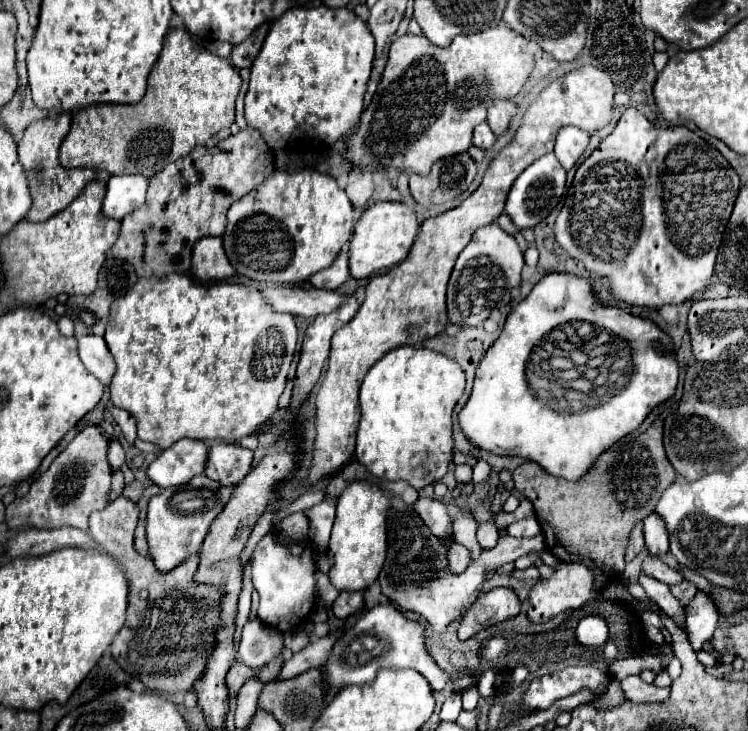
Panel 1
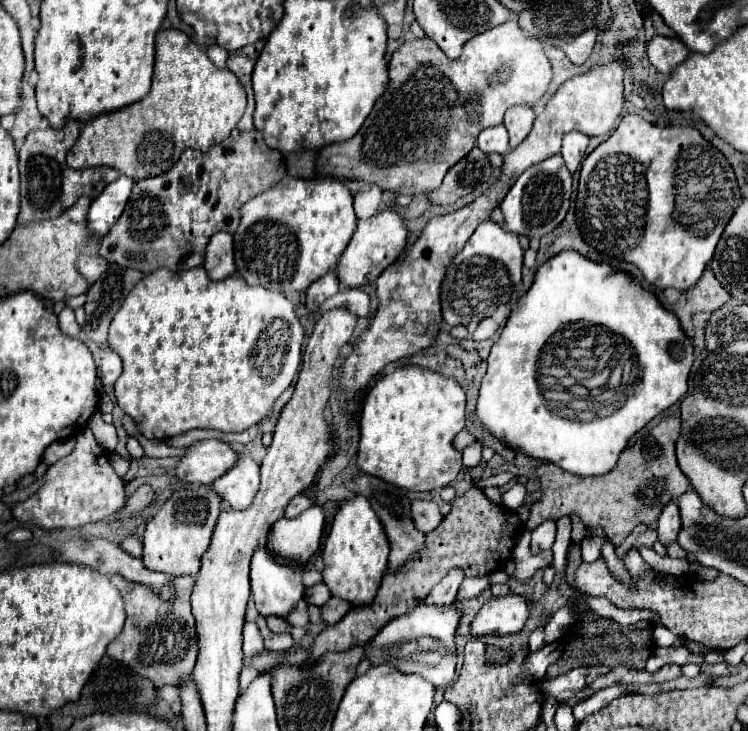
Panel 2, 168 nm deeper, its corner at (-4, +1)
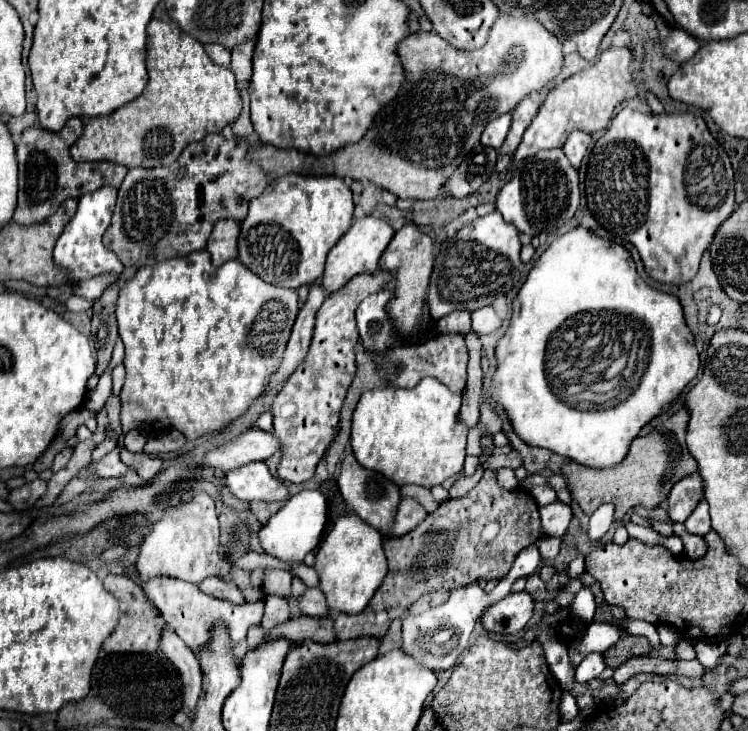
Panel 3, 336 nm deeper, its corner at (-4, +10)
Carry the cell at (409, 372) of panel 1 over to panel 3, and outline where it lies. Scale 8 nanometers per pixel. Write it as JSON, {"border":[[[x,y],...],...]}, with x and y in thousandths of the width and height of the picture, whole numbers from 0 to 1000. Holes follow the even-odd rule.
{"border":[[[568,516],[552,532],[509,527],[496,535],[488,535],[472,565],[472,590],[469,590],[472,622],[483,636],[512,647],[517,655],[528,658],[531,663],[544,663],[544,661],[555,661],[566,666],[590,663],[595,655],[614,647],[622,631],[624,584],[616,581],[611,570],[614,557],[616,557],[616,538],[603,535],[598,527],[592,527],[579,516]]]}

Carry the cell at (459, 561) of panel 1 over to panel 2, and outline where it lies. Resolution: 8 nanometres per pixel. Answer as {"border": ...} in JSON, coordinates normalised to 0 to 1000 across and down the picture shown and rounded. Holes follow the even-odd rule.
{"border":[[[603,780],[568,818],[568,826],[582,826],[582,829],[600,829],[608,824],[611,818],[611,807],[619,796],[619,785],[616,780]]]}

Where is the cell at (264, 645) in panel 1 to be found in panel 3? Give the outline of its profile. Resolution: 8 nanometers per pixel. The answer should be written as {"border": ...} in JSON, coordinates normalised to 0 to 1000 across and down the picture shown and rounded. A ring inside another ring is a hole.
{"border":[[[167,773],[167,787],[172,787],[172,792],[178,792],[183,800],[191,803],[194,814],[205,822],[205,828],[215,836],[221,852],[263,893],[277,877],[279,877],[279,858],[287,850],[298,850],[306,858],[309,866],[309,877],[320,880],[330,871],[333,858],[338,855],[349,855],[349,844],[352,844],[352,822],[344,825],[328,825],[328,828],[314,828],[306,825],[301,819],[287,819],[279,817],[274,811],[269,811],[263,806],[263,800],[253,800],[250,795],[237,795],[231,789],[202,789],[199,795],[189,792],[189,787],[180,781],[180,773]]]}

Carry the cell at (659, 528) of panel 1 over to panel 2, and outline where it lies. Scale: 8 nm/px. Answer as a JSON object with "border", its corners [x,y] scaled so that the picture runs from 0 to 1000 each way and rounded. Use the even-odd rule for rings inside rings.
{"border":[[[894,687],[889,692],[889,698],[884,700],[881,711],[878,711],[878,728],[881,728],[881,741],[886,747],[894,747],[905,739],[910,725],[910,703],[908,703],[908,692],[905,687]]]}

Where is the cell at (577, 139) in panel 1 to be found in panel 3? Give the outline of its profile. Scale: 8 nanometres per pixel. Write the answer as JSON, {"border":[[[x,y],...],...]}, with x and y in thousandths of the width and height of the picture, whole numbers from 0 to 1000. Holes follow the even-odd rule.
{"border":[[[766,179],[766,182],[761,185],[761,190],[755,193],[753,207],[755,207],[761,223],[763,223],[769,231],[774,231],[774,226],[777,226],[777,220],[779,220],[779,212],[782,212],[782,207],[785,207],[785,201],[787,201],[787,196],[790,196],[790,185],[787,185],[787,182],[779,182],[779,179]]]}

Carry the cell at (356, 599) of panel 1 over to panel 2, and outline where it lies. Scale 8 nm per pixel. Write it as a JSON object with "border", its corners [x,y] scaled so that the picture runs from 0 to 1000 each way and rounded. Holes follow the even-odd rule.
{"border":[[[443,818],[434,829],[429,829],[429,845],[434,854],[451,854],[467,834],[469,834],[467,824],[456,818]]]}

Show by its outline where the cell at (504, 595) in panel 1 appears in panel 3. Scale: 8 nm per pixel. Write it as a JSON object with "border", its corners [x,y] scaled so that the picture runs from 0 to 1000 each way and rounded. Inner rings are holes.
{"border":[[[705,808],[680,811],[667,825],[648,833],[643,852],[659,866],[694,866],[713,841],[713,819]]]}

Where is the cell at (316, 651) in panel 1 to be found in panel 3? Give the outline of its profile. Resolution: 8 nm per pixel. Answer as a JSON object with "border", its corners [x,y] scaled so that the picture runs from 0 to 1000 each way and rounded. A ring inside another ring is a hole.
{"border":[[[651,642],[643,658],[614,683],[598,683],[584,699],[539,735],[515,737],[512,751],[520,770],[520,784],[512,800],[504,806],[491,833],[480,841],[456,839],[448,844],[451,877],[475,871],[512,871],[523,850],[539,844],[544,833],[568,811],[595,803],[608,806],[640,792],[670,792],[680,784],[691,756],[705,746],[723,737],[723,713],[718,688],[699,669],[670,669],[662,658],[662,644]],[[654,713],[667,715],[667,729],[656,740],[646,740],[643,729]],[[590,748],[600,748],[595,765],[590,765]],[[574,781],[574,784],[571,784]],[[504,833],[515,841],[504,841]]]}

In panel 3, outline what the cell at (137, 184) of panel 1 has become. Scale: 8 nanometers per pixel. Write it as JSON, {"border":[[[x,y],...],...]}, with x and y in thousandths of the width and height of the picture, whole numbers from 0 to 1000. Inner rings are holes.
{"border":[[[140,253],[140,256],[135,256],[135,259],[124,261],[124,264],[114,264],[111,269],[106,269],[103,291],[90,305],[90,311],[82,319],[82,324],[79,324],[76,335],[74,335],[74,343],[71,343],[74,360],[92,368],[92,384],[103,387],[103,384],[143,376],[143,373],[159,376],[164,371],[164,363],[156,354],[156,349],[151,343],[143,343],[138,330],[135,330],[140,313],[148,305],[154,275],[156,275],[156,259],[151,259],[148,253]]]}

